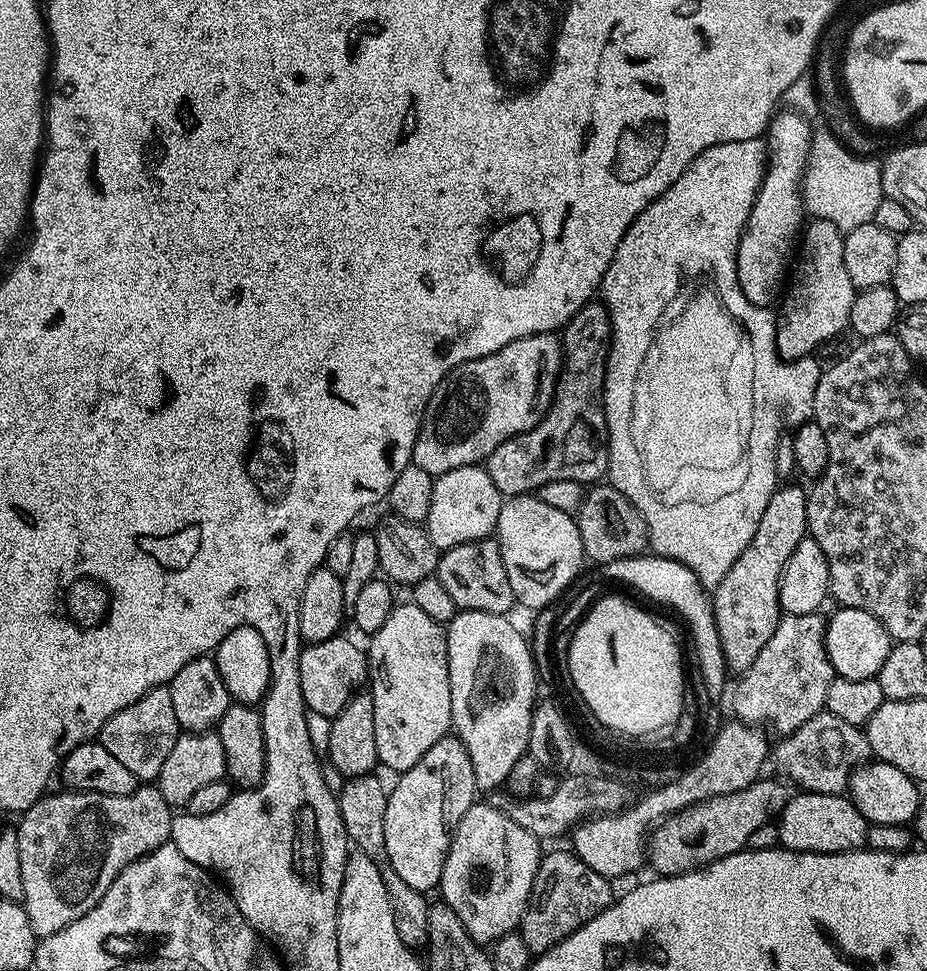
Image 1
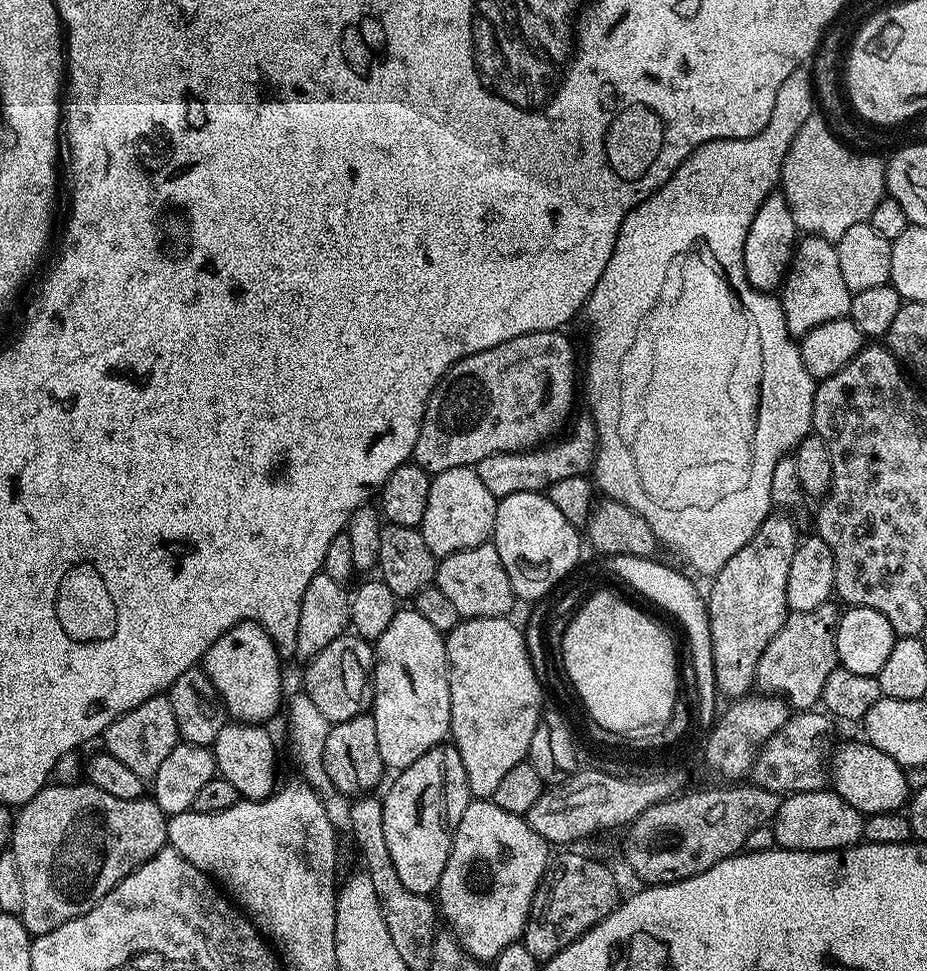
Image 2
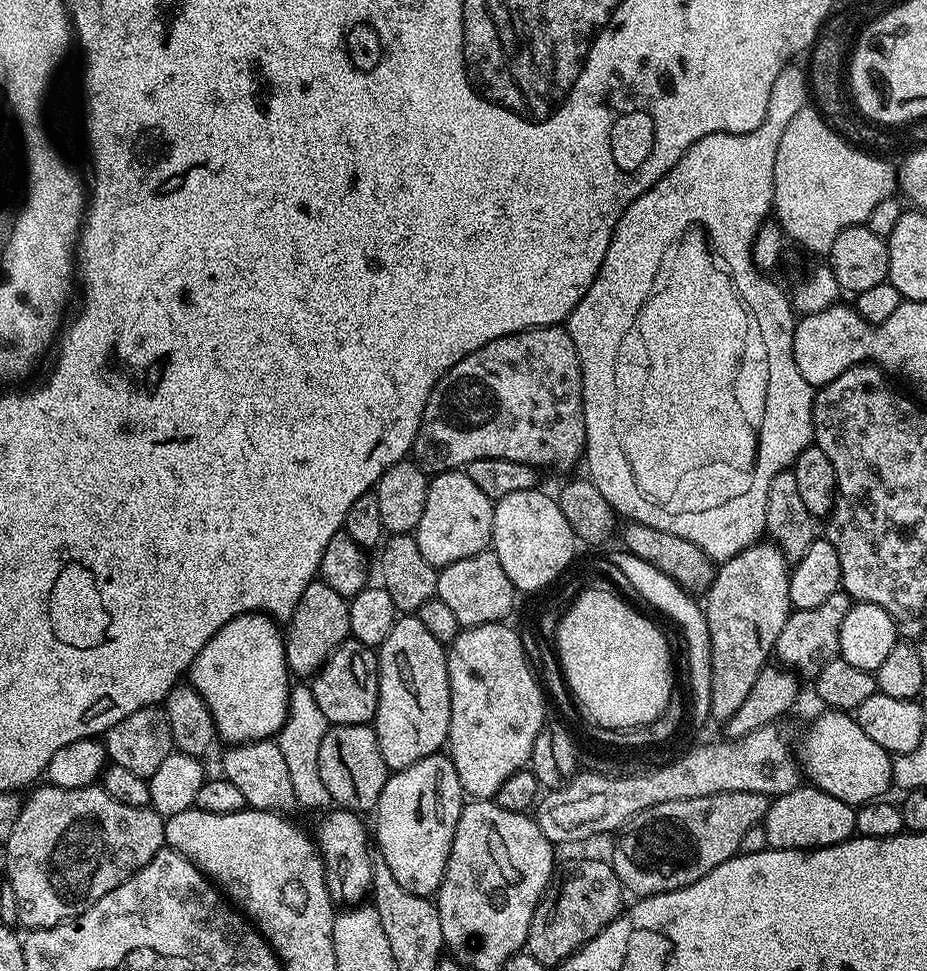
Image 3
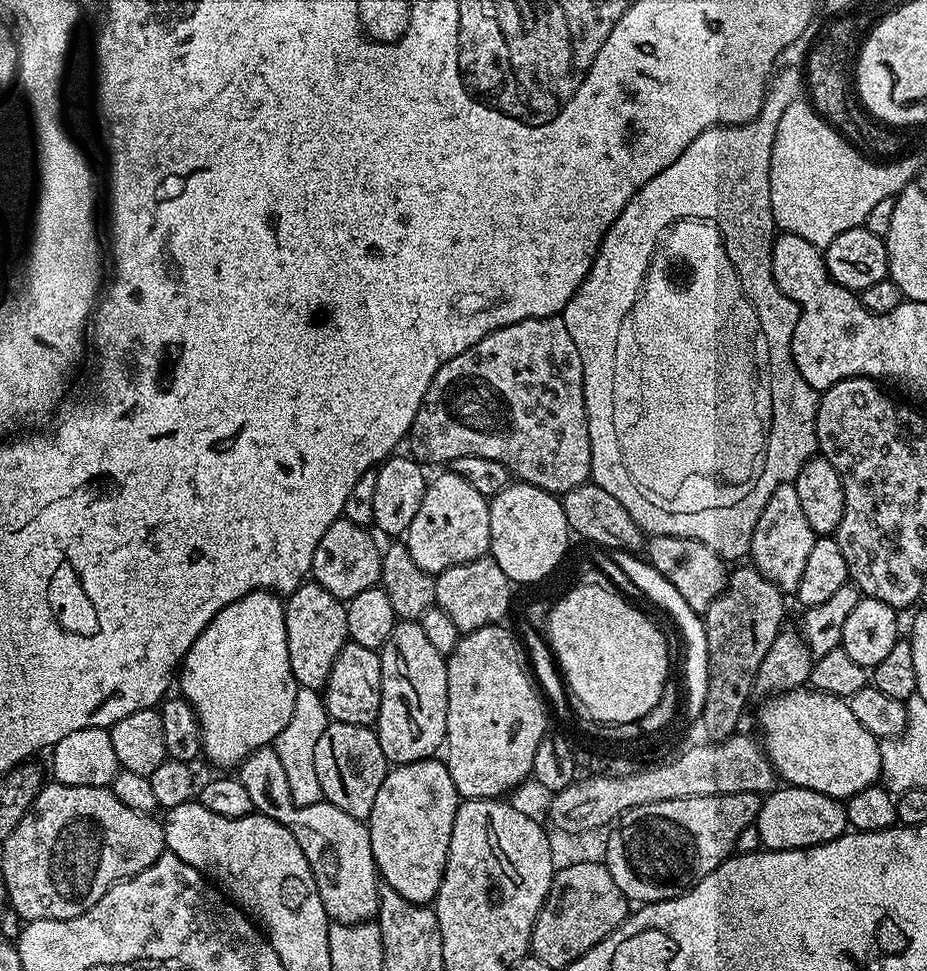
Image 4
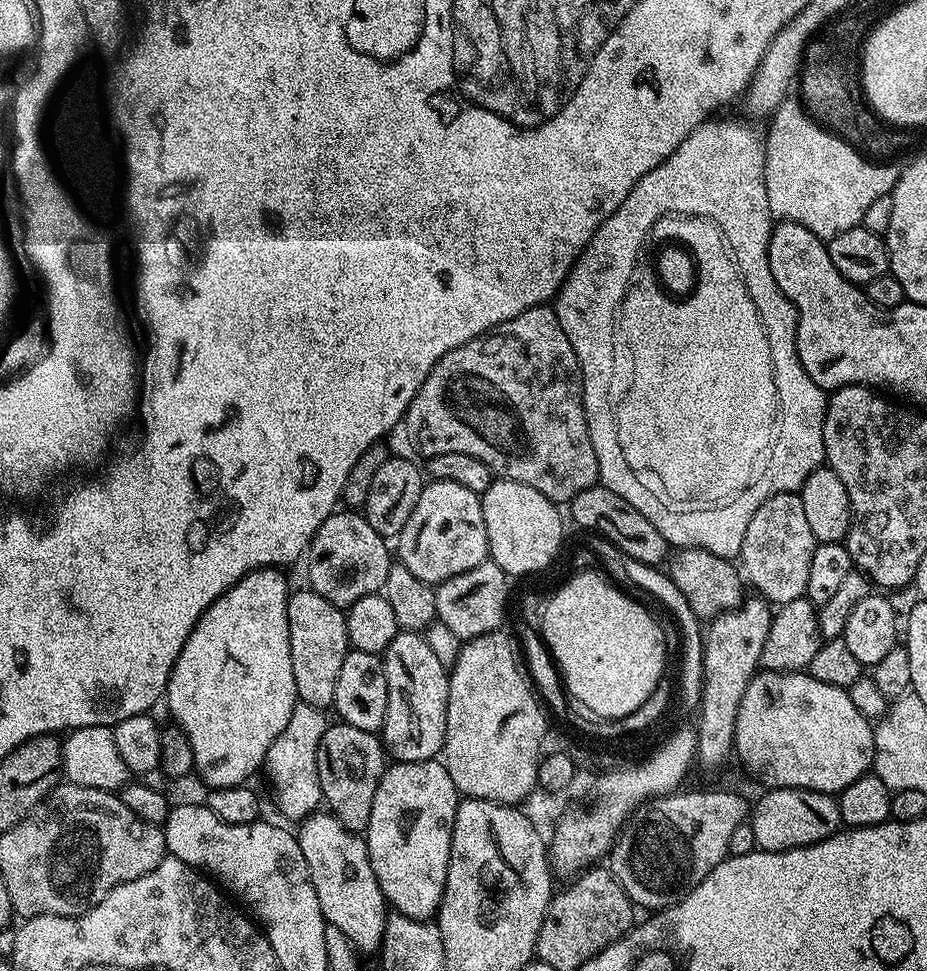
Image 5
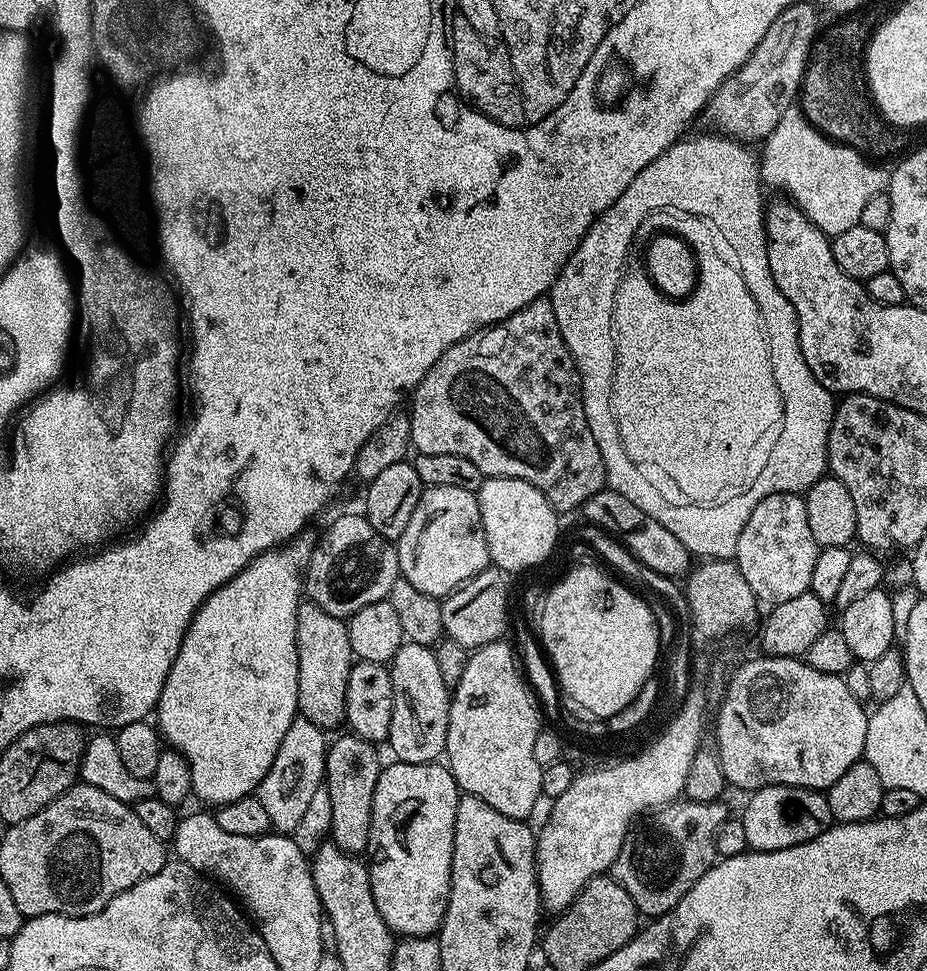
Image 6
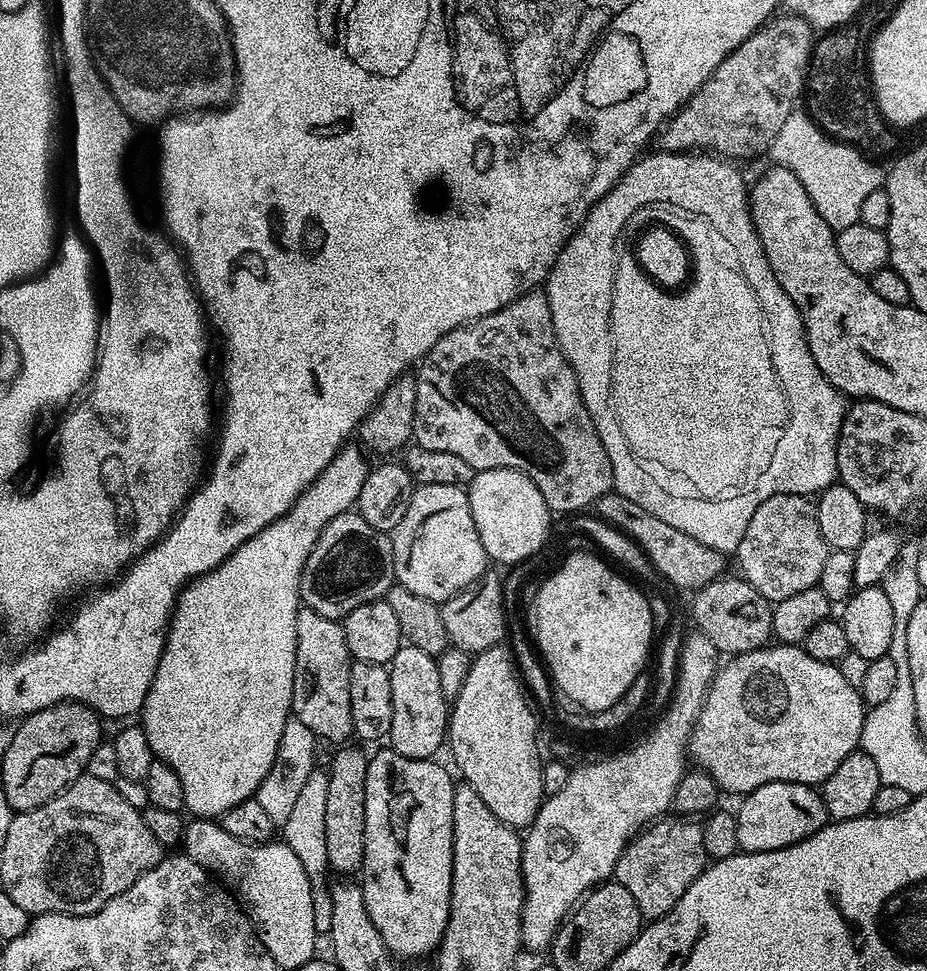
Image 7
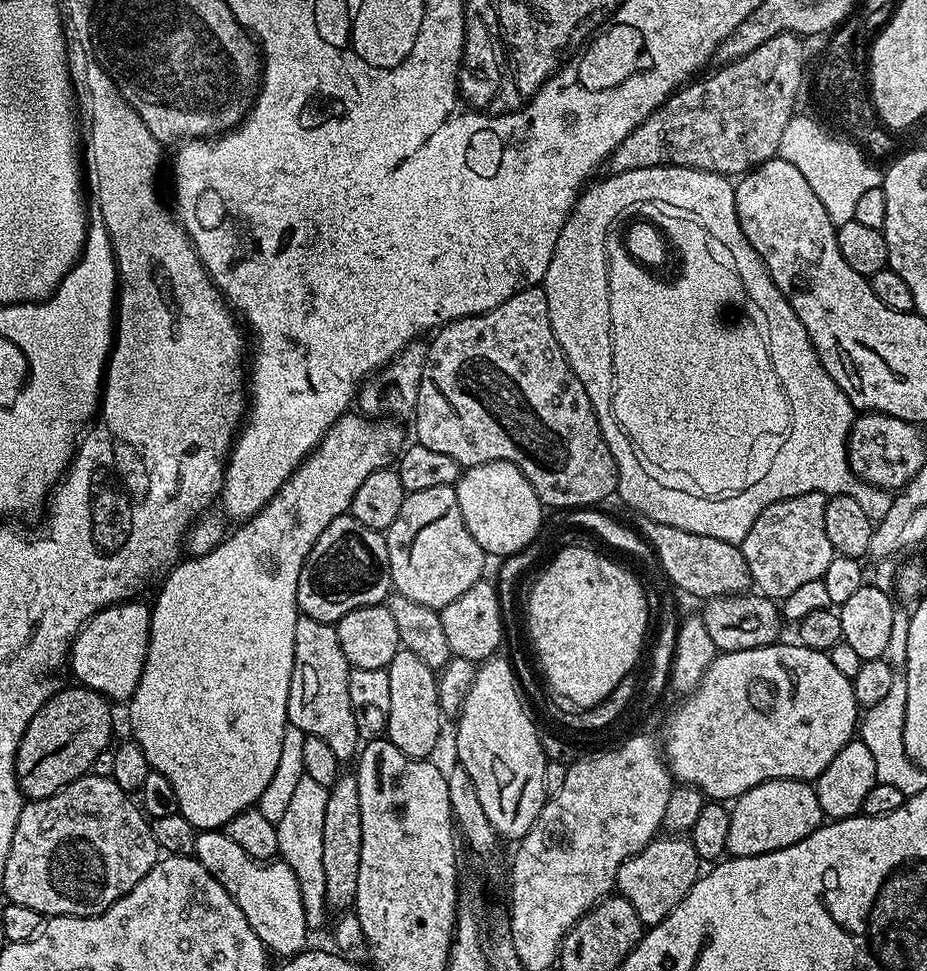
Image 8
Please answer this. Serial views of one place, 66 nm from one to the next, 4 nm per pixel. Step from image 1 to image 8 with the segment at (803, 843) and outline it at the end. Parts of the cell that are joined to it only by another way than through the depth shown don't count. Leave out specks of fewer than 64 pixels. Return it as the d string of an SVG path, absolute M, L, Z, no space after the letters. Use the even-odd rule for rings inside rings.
M767 780L746 790L731 805L730 834L726 834L727 855L757 856L802 842L826 817L818 806L818 794L811 783L803 780Z

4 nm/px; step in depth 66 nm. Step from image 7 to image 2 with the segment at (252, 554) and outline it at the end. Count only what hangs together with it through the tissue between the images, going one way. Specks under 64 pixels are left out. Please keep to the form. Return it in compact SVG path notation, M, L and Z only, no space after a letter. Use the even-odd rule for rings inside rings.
M245 622L226 630L222 638L212 643L210 650L204 655L202 667L214 690L218 690L225 713L233 721L264 724L282 708L280 663L282 657L277 652L270 634L266 634L262 626Z

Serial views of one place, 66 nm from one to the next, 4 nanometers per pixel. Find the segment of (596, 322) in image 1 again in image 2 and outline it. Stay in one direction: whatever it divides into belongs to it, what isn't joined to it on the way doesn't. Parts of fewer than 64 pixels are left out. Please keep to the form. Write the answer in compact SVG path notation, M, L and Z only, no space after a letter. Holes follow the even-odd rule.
M591 415L578 416L570 424L572 436L561 435L524 452L495 452L490 458L479 460L474 467L486 490L490 490L499 501L510 494L547 493L548 488L561 478L588 476L596 463L596 427Z

